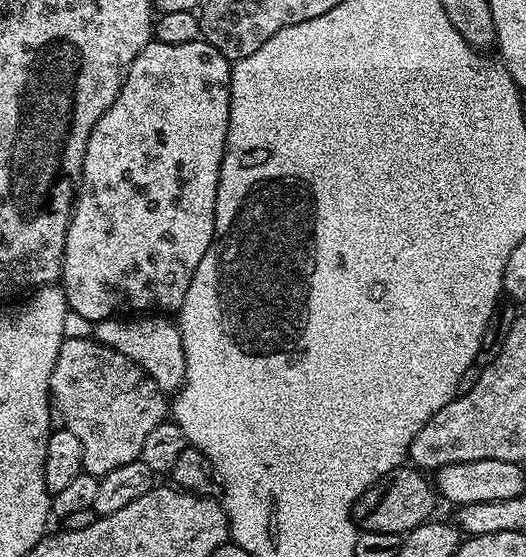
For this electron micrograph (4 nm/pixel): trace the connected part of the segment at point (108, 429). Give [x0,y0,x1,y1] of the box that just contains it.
[48,337,170,478]

